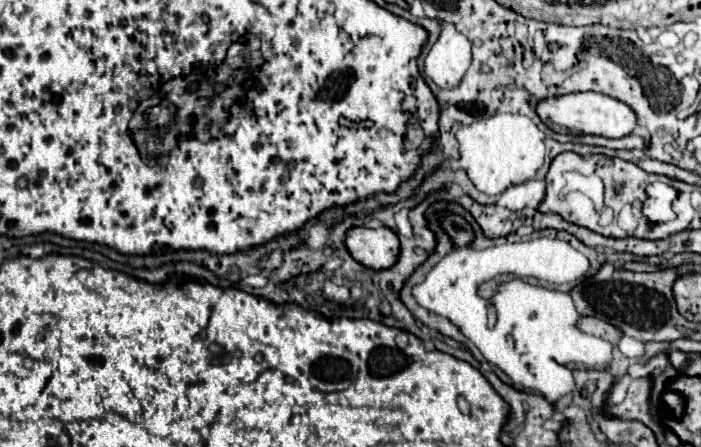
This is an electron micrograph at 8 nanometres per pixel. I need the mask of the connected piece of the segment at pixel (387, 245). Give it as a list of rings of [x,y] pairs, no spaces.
[[[352,227],[346,233],[346,249],[348,253],[362,265],[372,269],[388,269],[396,263],[398,257],[398,235],[388,227],[366,229]]]

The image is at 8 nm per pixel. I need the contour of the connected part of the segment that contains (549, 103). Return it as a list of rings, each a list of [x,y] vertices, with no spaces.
[[[594,91],[540,99],[540,103],[536,103],[536,113],[542,119],[542,123],[556,133],[572,133],[572,135],[590,133],[590,135],[604,135],[604,137],[624,137],[632,133],[636,127],[636,115],[628,105]]]

